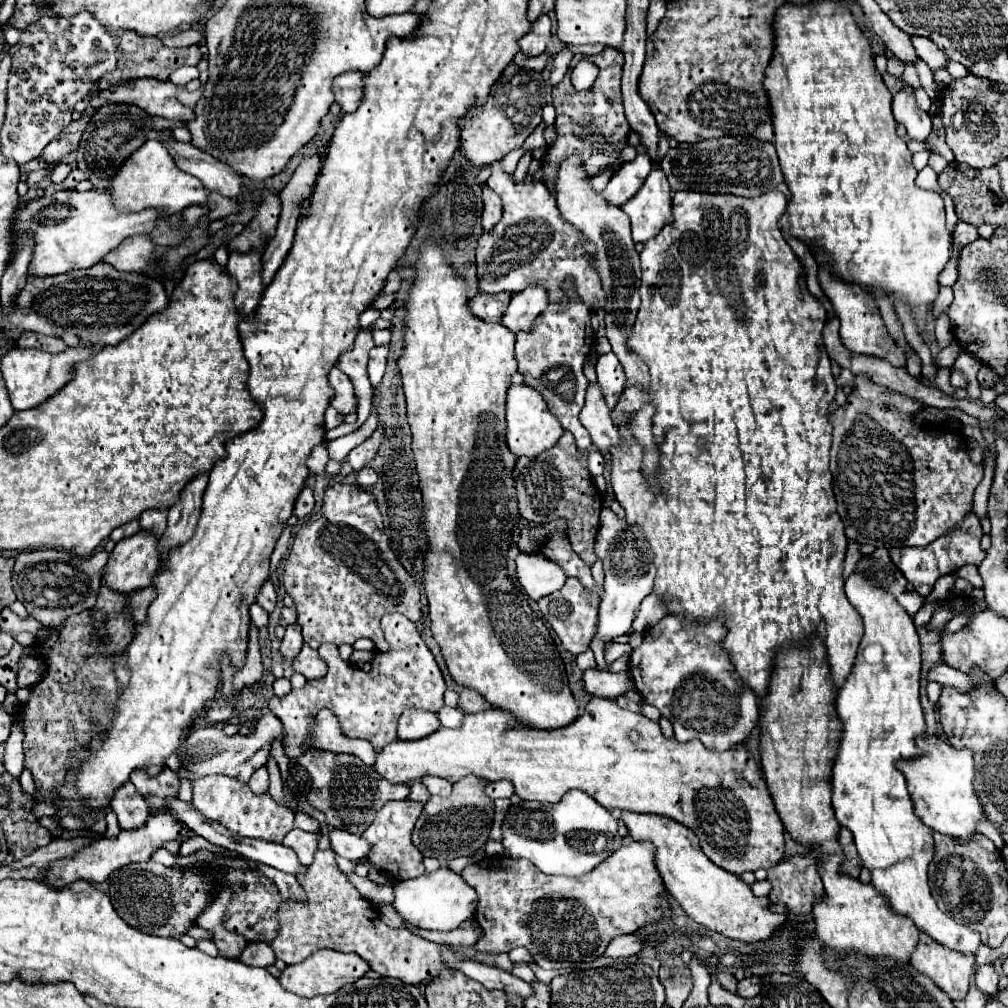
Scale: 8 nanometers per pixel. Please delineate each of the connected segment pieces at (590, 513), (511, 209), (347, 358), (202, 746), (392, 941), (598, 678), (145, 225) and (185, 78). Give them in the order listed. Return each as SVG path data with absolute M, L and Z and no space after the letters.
M565 432L559 442L535 458L517 458L513 468L515 492L519 514L531 522L549 522L553 518L565 518L569 524L569 542L573 550L593 564L595 556L595 536L599 528L599 514L603 508L601 494L591 482L587 472L587 452L579 452L573 444L573 436Z
M502 160L491 164L491 176L487 186L495 190L503 200L503 218L491 230L483 232L477 244L477 272L479 292L519 292L531 284L541 284L549 292L549 300L561 300L561 280L573 276L577 282L577 294L589 304L591 310L605 306L605 296L597 272L589 268L589 244L581 240L581 234L561 218L555 196L549 196L547 188L531 182L531 176L523 184L515 184L513 176L503 172Z
M359 332L355 338L355 344L351 350L343 352L339 356L337 366L349 376L349 380L355 386L355 394L359 398L359 408L357 408L357 428L367 420L369 410L371 410L371 398L373 398L373 386L369 384L367 376L367 358L369 350L373 348L373 338L369 332Z
M269 712L257 722L257 728L247 736L241 734L225 736L223 730L213 726L189 732L185 744L181 744L177 752L183 756L183 768L189 768L189 772L197 772L197 776L227 774L227 776L237 776L239 780L249 780L259 766L265 766L273 740L283 740L283 724L277 716Z
M331 848L317 850L313 862L305 866L301 874L297 874L297 882L307 894L305 902L281 900L277 908L279 930L269 942L275 956L285 964L295 964L317 948L355 952L379 976L399 978L405 984L421 984L423 980L435 978L443 970L449 970L449 966L441 960L441 944L429 942L407 930L405 926L389 928L385 922L381 922L379 912L373 908L373 904L365 900L349 882L347 874L339 870L335 856L337 854Z
M585 670L583 682L589 694L599 698L609 698L609 700L617 700L619 696L625 696L625 692L633 688L633 680L629 672L609 674L603 670Z
M59 190L59 192L53 192L53 194L47 194L47 196L41 196L41 198L35 198L31 202L25 204L23 212L17 214L17 228L15 230L15 236L17 232L21 232L21 228L29 228L29 232L35 234L35 252L33 252L33 260L29 264L29 276L55 276L55 274L65 274L65 272L71 272L71 270L77 270L77 268L91 268L95 266L97 262L101 262L113 248L117 248L125 238L129 236L135 236L135 234L151 234L155 230L155 220L159 218L167 218L167 212L165 210L159 210L159 208L145 208L145 210L139 210L139 212L121 212L115 208L113 204L113 196L109 190L87 190L87 192L77 192L77 190Z
M182 66L170 75L170 80L174 84L184 86L193 79L199 78L200 72L194 66Z

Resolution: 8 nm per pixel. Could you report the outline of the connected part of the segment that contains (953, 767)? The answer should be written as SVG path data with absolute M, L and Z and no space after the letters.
M921 736L921 760L913 764L901 764L905 778L909 780L909 794L913 796L917 816L935 832L957 840L971 840L977 834L977 824L985 822L985 810L981 798L975 792L975 762L973 750L957 750L939 736Z

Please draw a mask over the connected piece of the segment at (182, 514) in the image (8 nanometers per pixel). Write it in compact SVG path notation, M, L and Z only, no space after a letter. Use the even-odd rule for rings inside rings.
M207 472L197 474L183 488L179 502L169 508L167 530L161 536L161 540L165 540L165 548L161 548L161 560L165 560L165 552L169 552L173 544L181 544L181 540L189 540L189 536L193 536L193 528L197 524L197 512L201 510L201 496L207 488L207 480L209 480Z

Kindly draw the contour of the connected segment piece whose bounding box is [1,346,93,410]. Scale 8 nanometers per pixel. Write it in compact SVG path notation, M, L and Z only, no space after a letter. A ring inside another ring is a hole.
M79 346L79 348L69 348L65 354L49 354L41 350L23 350L23 348L13 348L1 358L1 372L3 380L11 398L11 404L15 410L29 410L47 400L47 396L53 396L57 390L63 388L63 384L69 380L71 366L75 362L87 360L93 354L89 346Z

